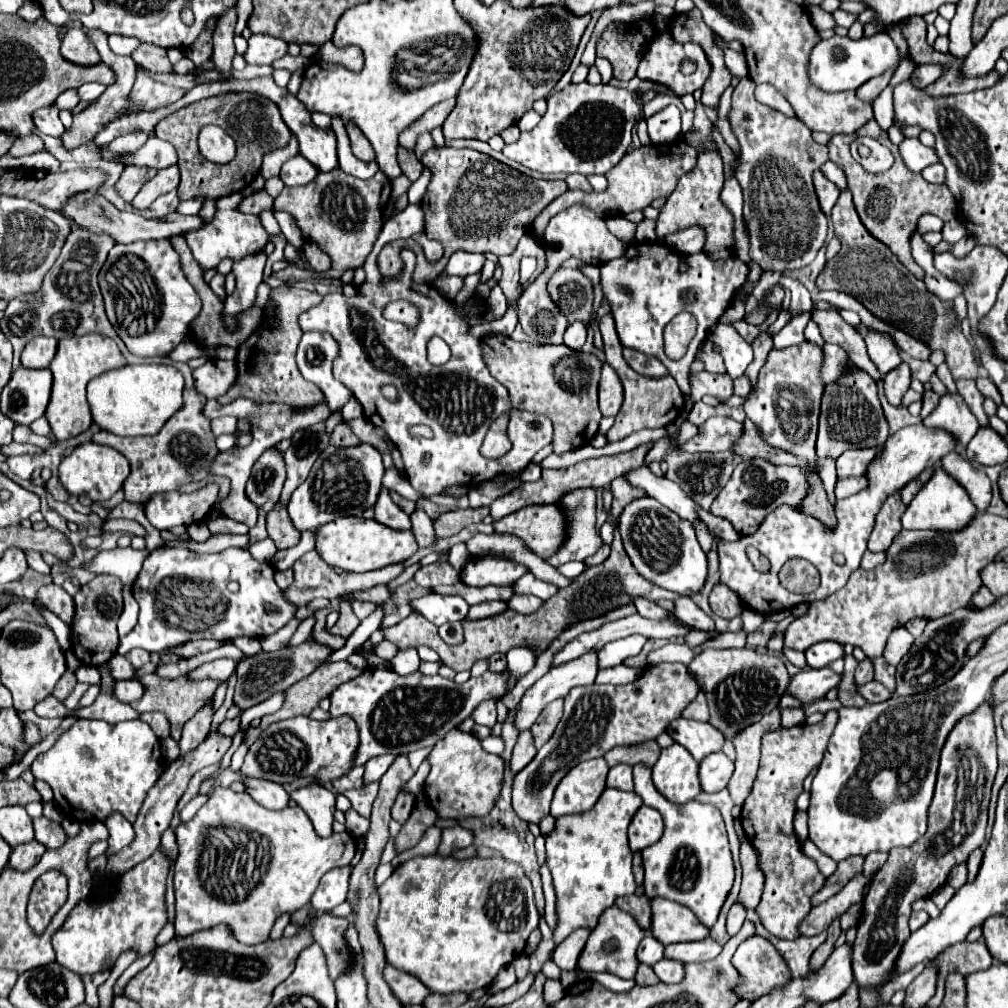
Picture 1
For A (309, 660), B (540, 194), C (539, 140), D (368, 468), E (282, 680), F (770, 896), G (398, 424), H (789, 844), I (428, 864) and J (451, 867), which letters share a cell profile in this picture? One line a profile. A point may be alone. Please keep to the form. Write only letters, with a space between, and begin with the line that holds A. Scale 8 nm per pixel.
A E
B
C
D
F H
G
I J

